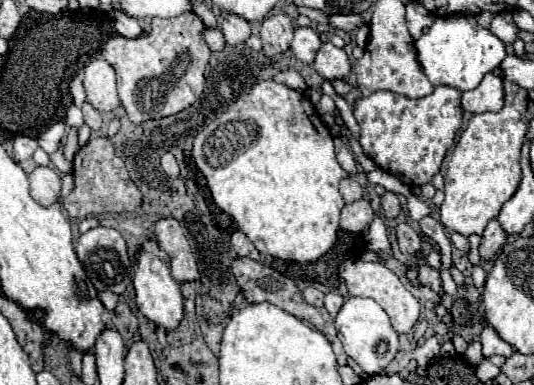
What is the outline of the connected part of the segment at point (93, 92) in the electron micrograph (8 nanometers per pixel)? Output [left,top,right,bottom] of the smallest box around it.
[83,58,119,112]

